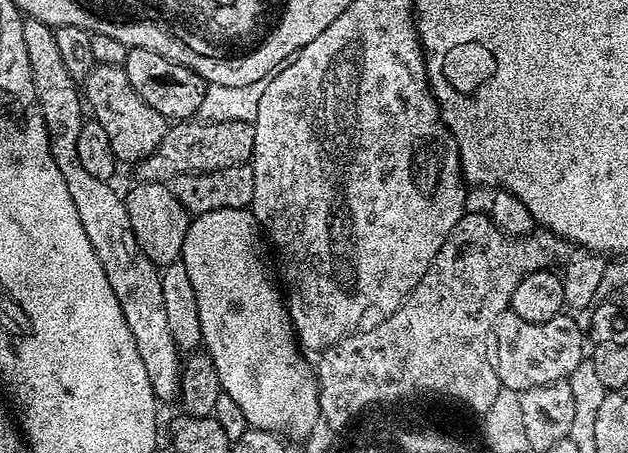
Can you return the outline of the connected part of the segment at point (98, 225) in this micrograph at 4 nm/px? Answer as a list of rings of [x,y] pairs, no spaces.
[[[25,17],[22,40],[26,40],[26,60],[30,60],[34,92],[46,124],[54,164],[58,164],[58,172],[62,172],[62,180],[66,180],[66,189],[74,199],[74,208],[78,208],[78,220],[82,220],[90,248],[94,248],[102,272],[106,272],[106,280],[110,280],[110,288],[114,288],[114,296],[118,296],[118,304],[122,304],[122,316],[126,316],[126,325],[130,328],[130,336],[134,336],[138,356],[142,356],[142,364],[146,364],[150,388],[157,399],[175,399],[180,392],[182,352],[174,344],[174,336],[166,321],[161,271],[144,255],[130,228],[127,201],[116,195],[115,185],[98,180],[98,176],[90,176],[78,157],[78,132],[82,132],[86,121],[86,106],[77,79],[66,72],[66,64],[62,64],[55,29],[42,20]]]

